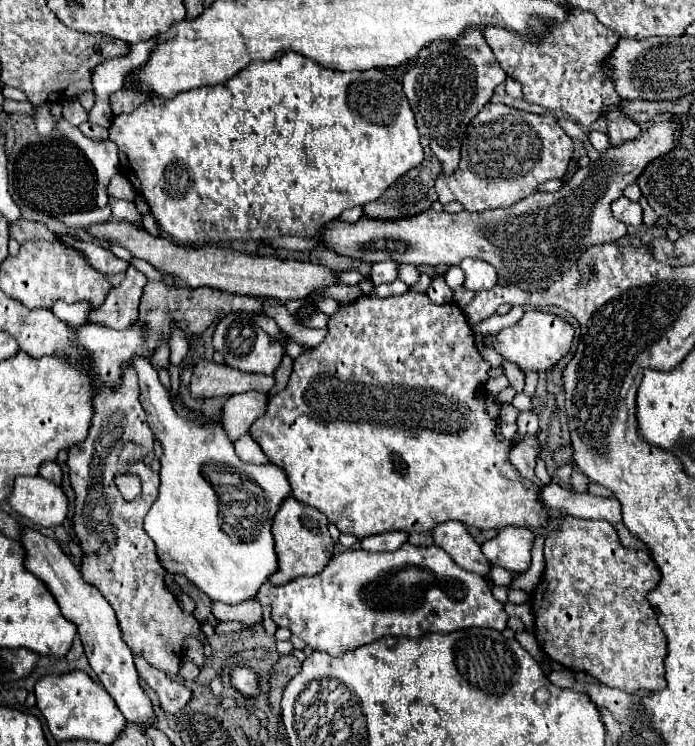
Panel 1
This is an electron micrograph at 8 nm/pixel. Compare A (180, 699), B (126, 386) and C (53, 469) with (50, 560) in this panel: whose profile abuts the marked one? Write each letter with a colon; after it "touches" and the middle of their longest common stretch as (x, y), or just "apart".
A: touches (135, 667)
B: touches (113, 611)
C: apart

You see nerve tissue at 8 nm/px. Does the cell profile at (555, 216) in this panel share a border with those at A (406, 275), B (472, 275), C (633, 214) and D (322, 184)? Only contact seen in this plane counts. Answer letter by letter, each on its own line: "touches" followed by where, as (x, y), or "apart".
A: touches (408, 263)
B: touches (483, 261)
C: touches (613, 214)
D: touches (326, 226)

